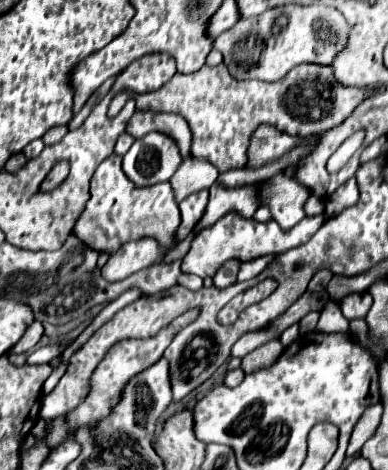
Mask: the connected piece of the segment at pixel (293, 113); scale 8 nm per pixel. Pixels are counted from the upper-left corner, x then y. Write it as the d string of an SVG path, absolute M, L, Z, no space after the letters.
M224 63L216 67L202 67L196 73L184 75L176 73L162 89L144 93L136 97L136 109L142 111L160 111L160 113L176 113L186 119L190 131L192 131L192 147L190 153L192 157L206 159L210 161L220 173L230 171L230 169L244 169L248 165L248 143L252 139L252 133L260 125L272 125L278 131L284 131L292 137L308 137L318 131L328 131L336 125L340 125L364 99L366 91L342 85L340 81L334 79L332 67L322 67L322 65L298 65L294 67L286 77L266 83L266 81L236 81Z

